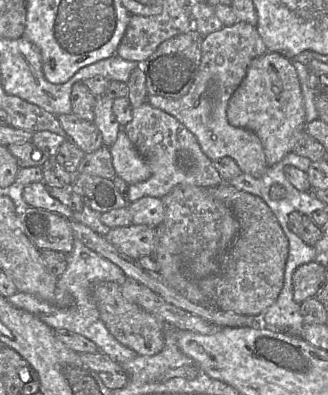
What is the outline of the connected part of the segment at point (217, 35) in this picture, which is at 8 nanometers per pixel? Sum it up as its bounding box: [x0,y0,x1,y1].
[147,22,268,177]

